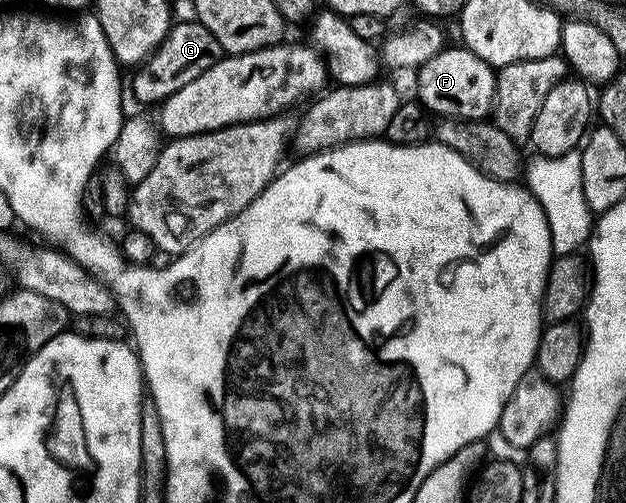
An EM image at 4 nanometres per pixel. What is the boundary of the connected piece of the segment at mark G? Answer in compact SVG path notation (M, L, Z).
M196 20L174 21L169 27L168 36L158 44L156 50L136 71L138 74L133 78L134 100L142 102L145 106L151 105L152 102L164 103L170 95L179 92L183 84L191 84L195 76L203 76L203 72L207 72L207 68L216 64L222 54L223 49L217 42L217 37L203 23Z

